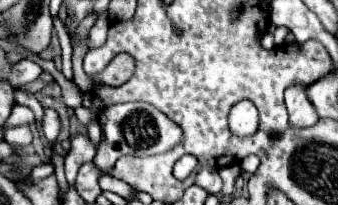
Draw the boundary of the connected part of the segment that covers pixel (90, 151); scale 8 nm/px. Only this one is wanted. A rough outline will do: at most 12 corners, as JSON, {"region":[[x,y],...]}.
{"region":[[83,133],[71,135],[65,157],[65,177],[75,183],[85,161],[93,161],[97,147]]}

